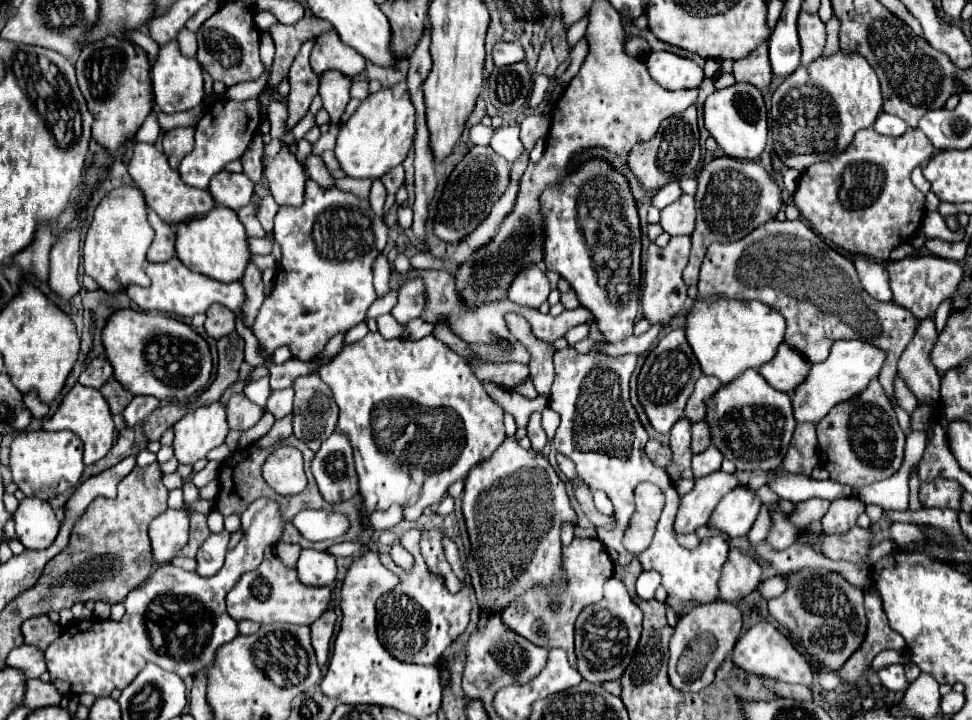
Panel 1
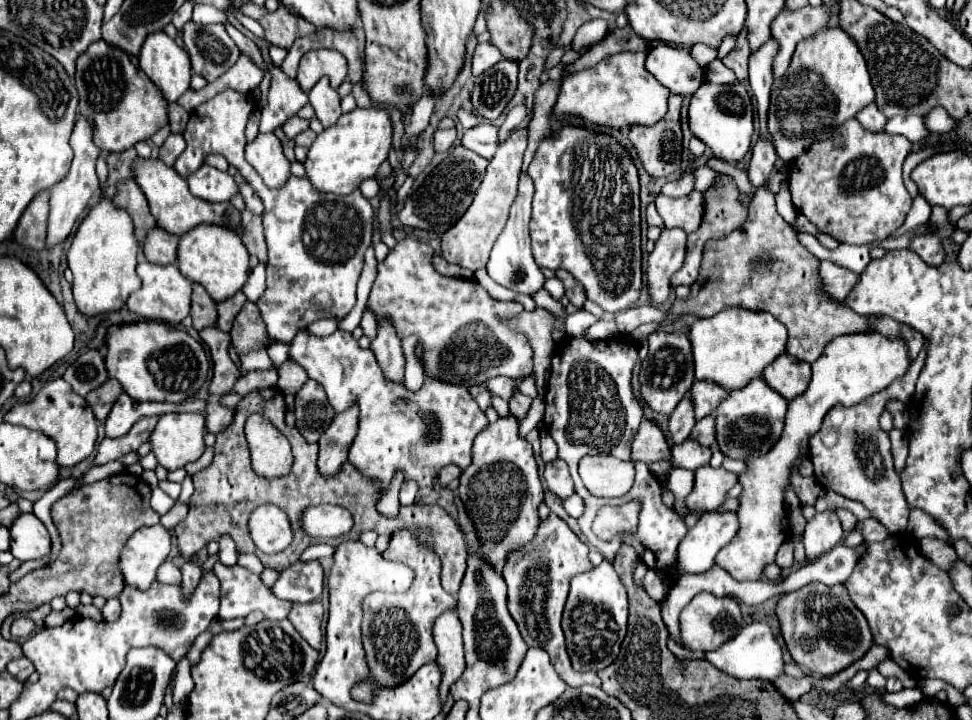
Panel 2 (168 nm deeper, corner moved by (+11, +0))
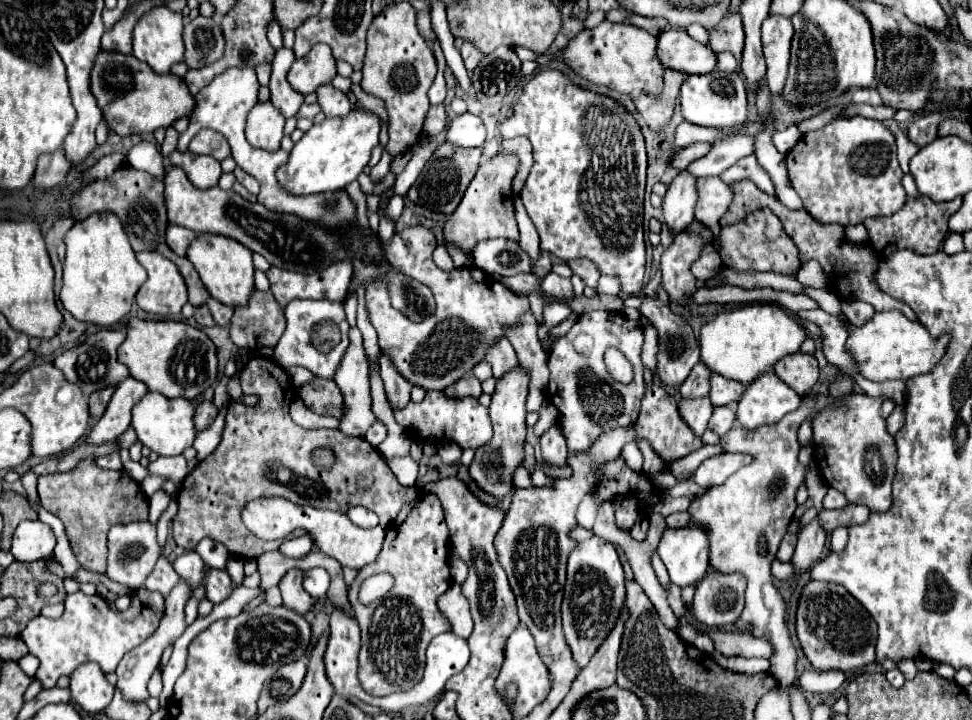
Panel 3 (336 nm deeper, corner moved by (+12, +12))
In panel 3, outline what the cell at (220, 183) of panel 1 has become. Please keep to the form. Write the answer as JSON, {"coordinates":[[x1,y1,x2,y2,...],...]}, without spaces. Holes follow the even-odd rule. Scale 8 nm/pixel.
{"coordinates":[[175,150,169,160,171,164,179,164,185,170,187,178,191,180,191,184,195,184,195,188,211,188,217,186,219,182,221,164,211,156,199,156,193,152]]}

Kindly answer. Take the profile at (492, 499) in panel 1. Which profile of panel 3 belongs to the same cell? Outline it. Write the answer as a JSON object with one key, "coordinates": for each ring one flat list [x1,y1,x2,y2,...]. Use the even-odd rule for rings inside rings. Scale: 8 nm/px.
{"coordinates":[[521,366,497,382,497,388,493,392,493,400,489,406,489,416,491,416,491,424,493,424,493,438,475,452,475,458,469,464,469,476,473,478,473,482,483,492,497,498,499,502,505,496,513,494,513,490,515,490,513,474,519,466,523,466,523,460,525,460,523,446,525,446,525,432,527,432,527,424,525,424,527,382,529,382,529,378]]}

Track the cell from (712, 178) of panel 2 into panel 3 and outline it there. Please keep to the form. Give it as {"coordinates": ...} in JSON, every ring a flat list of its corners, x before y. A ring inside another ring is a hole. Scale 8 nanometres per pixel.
{"coordinates":[[751,154,751,156,745,156,745,158,739,160,739,162,735,162,735,164,733,164,731,168,727,168,727,172,723,172,719,178,725,180,727,184,731,184,731,182,735,182,735,180,749,178,749,180,753,180,763,192,769,192,771,196,777,196,775,186,771,184,767,172,757,164,757,158,755,158,753,154]]}

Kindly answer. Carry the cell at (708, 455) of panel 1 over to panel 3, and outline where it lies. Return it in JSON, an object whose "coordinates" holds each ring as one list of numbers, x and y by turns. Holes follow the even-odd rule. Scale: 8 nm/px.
{"coordinates":[[709,398,679,402,679,414,683,422,695,432,695,436,703,436,707,428,707,420,711,418,711,412,713,412,713,404,709,402]]}

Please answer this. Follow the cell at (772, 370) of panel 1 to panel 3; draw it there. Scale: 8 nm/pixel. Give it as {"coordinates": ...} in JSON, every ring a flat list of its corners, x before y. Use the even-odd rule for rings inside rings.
{"coordinates":[[795,352,795,356,783,356,783,360,779,360,773,370,789,388,799,392,799,396,811,392,819,376,817,360,801,352]]}

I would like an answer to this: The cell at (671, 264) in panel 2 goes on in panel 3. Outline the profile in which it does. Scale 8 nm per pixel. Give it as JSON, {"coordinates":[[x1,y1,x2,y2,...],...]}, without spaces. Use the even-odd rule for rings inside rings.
{"coordinates":[[679,172,663,200,663,224,667,226,671,236,677,236,693,222,695,200,697,200,695,178,689,176,687,172]]}

